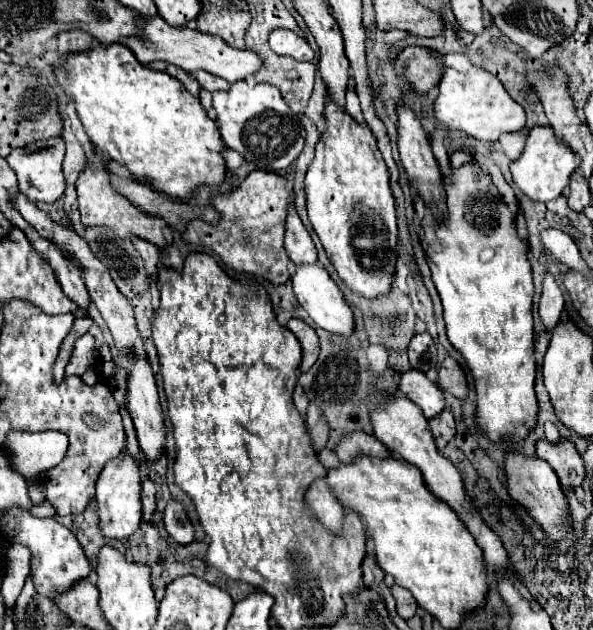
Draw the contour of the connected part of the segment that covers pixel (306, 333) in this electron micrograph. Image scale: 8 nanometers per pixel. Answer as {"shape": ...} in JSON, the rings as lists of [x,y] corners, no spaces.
{"shape":[[[289,319],[287,323],[289,331],[293,335],[297,335],[299,343],[301,343],[301,349],[303,349],[303,357],[301,357],[301,365],[299,365],[299,371],[307,371],[315,361],[317,361],[317,355],[319,355],[319,339],[315,335],[315,331],[303,323],[301,319]]]}

